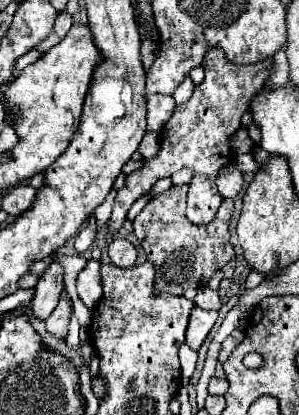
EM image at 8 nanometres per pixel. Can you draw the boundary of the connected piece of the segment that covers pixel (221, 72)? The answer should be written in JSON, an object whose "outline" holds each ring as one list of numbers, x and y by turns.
{"outline":[[210,49,202,63,206,75,200,85,194,87,192,97,176,105,172,117,164,125,162,147,156,157,144,159,144,165,126,177,126,185,118,191,114,201,114,211,108,223,110,233,118,233,126,221,126,213,132,203,148,193,154,183,162,177,172,177,176,171,188,167,192,171,192,181,188,189,188,221,194,225,206,225,216,217,216,211,222,203,222,195,216,189,218,171,234,161,230,147,230,137,240,129,240,119,248,109,250,101,258,95,264,81,272,73,272,61,262,61,254,65,236,65,230,63,222,51]]}

